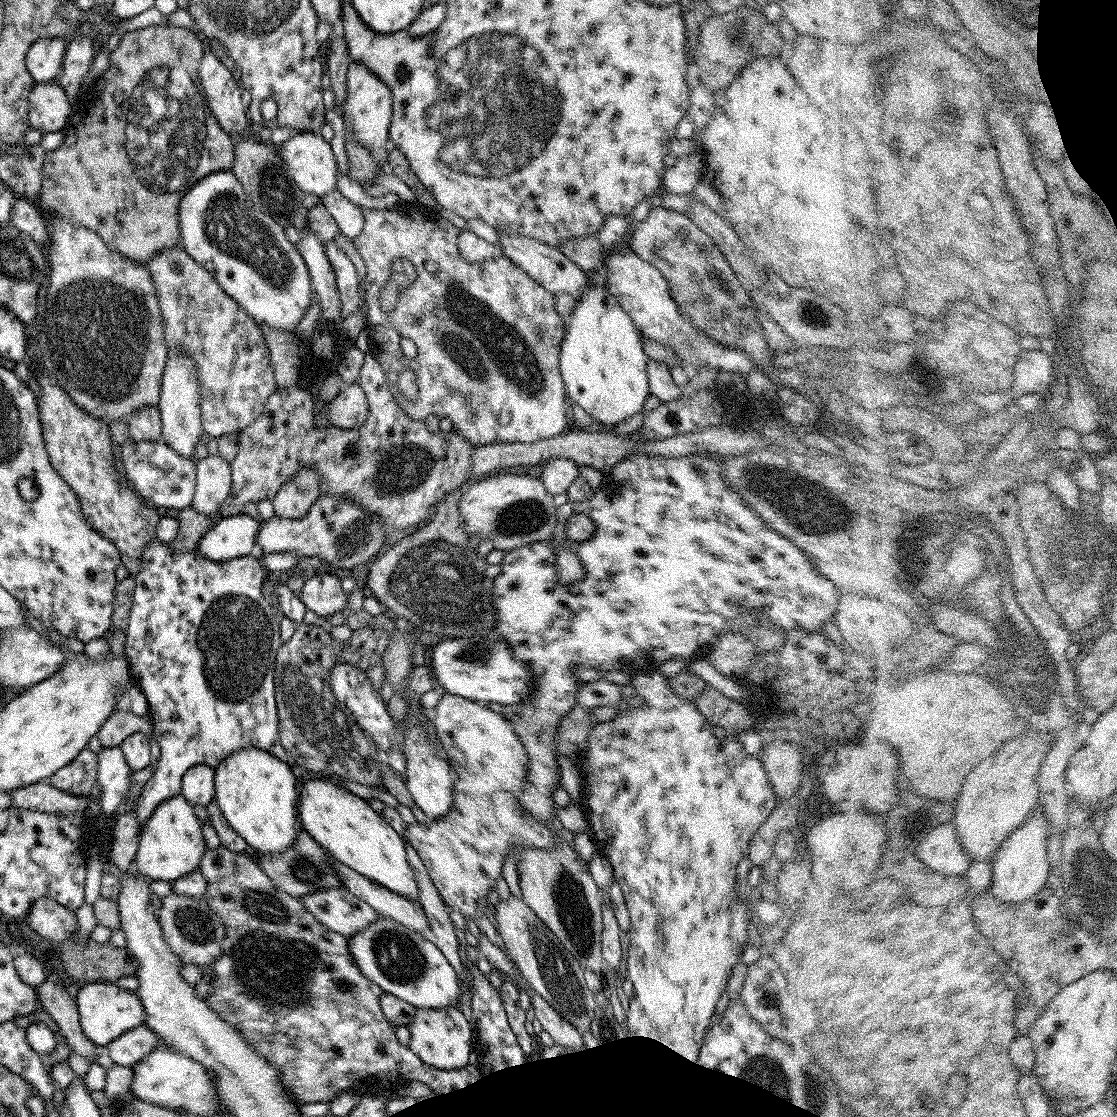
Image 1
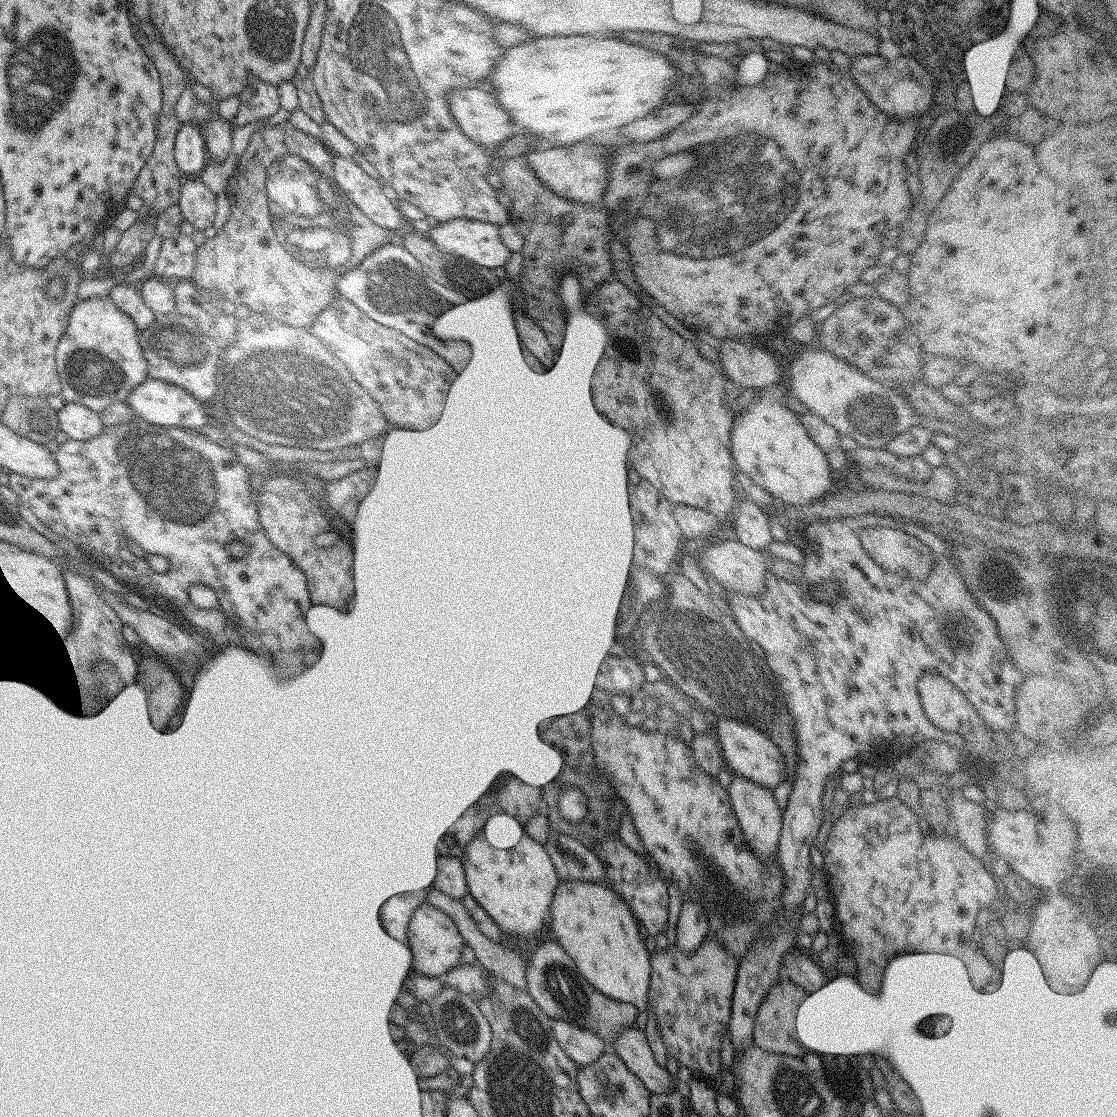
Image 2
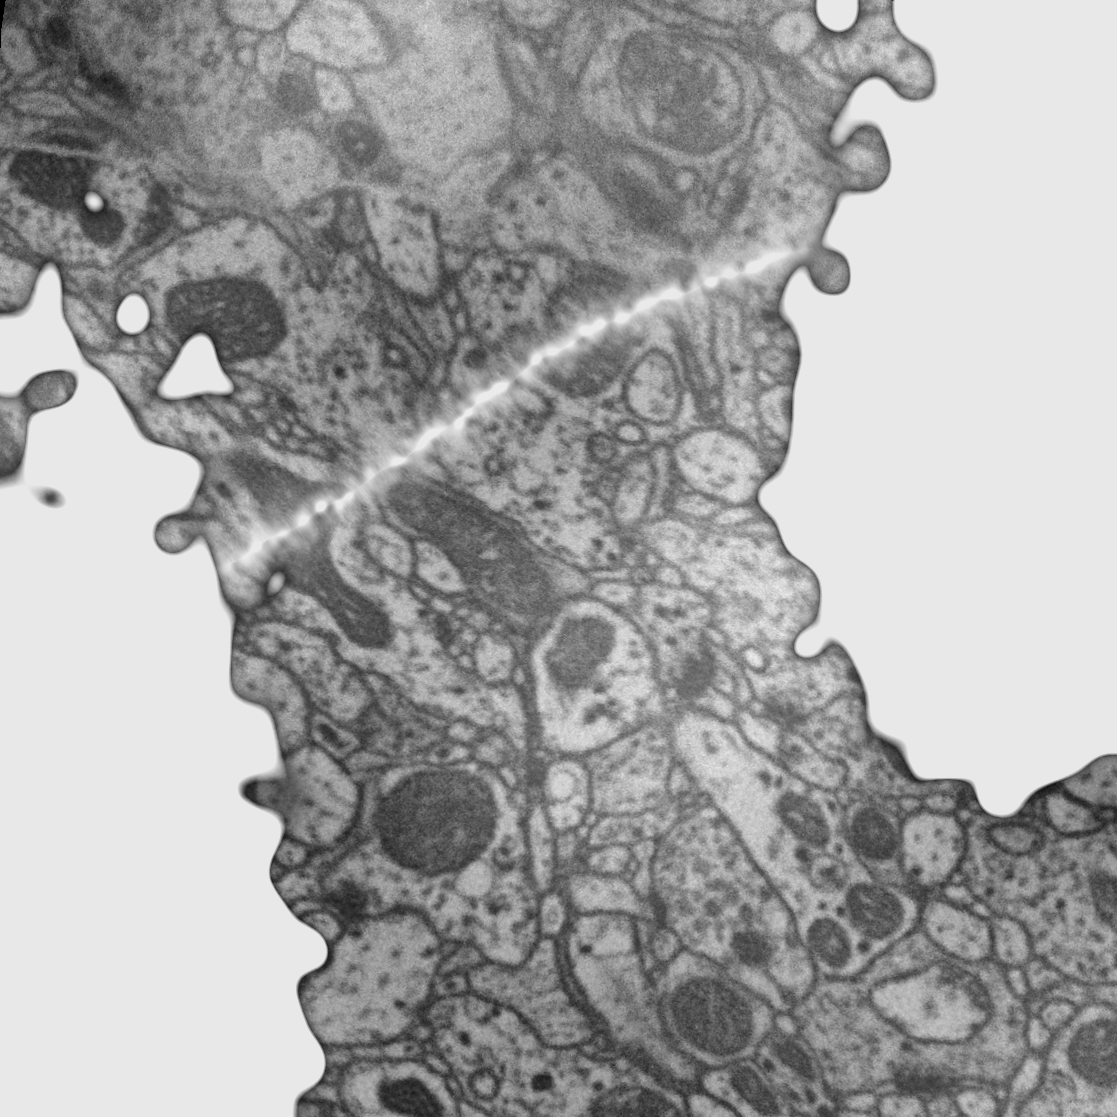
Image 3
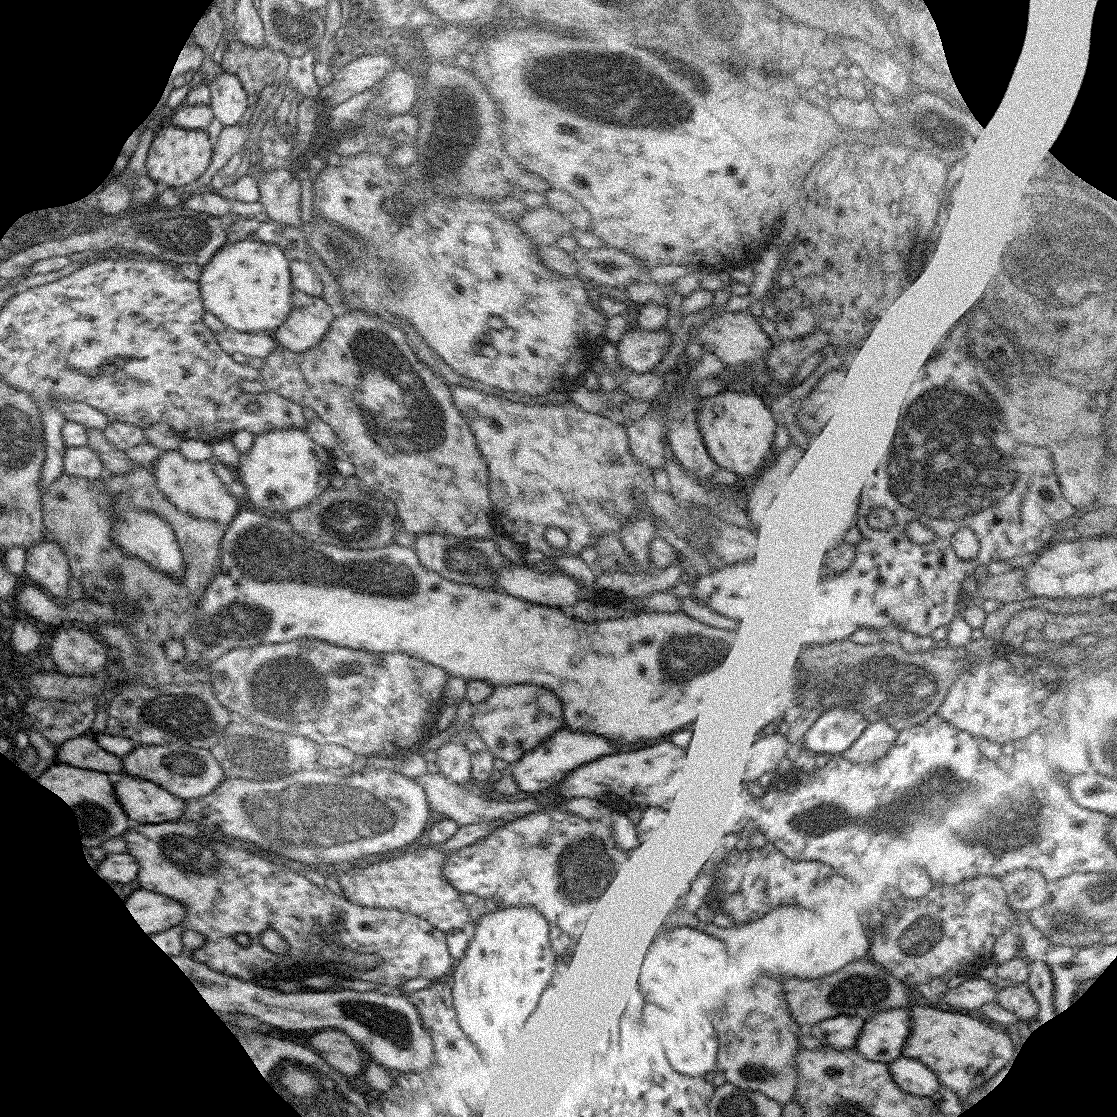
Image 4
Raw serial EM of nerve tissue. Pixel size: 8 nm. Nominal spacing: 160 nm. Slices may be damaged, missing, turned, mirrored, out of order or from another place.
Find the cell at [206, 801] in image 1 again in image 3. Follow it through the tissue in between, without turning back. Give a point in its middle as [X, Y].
[290, 853]

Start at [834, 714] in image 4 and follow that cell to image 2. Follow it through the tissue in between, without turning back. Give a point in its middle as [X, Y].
[753, 754]

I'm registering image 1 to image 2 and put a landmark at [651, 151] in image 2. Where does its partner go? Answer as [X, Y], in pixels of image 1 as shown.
[422, 61]

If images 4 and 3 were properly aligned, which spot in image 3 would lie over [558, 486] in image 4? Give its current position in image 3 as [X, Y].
[792, 630]

